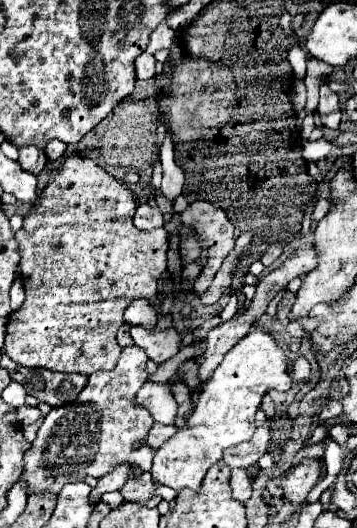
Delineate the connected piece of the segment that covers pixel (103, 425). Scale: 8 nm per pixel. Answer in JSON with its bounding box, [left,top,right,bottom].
[21,345,153,495]

